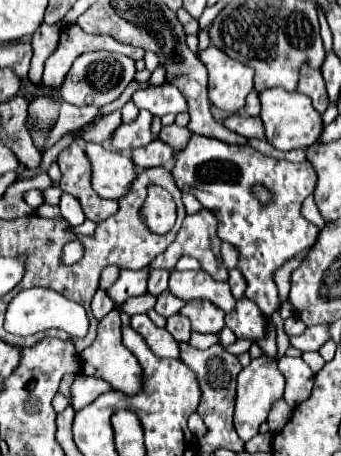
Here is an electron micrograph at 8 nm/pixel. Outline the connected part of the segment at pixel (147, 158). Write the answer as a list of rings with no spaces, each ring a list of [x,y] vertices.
[[[155,139],[155,141],[151,141],[151,145],[131,151],[131,159],[139,169],[147,169],[147,167],[169,165],[171,159],[173,159],[173,153],[171,153],[169,145]]]

